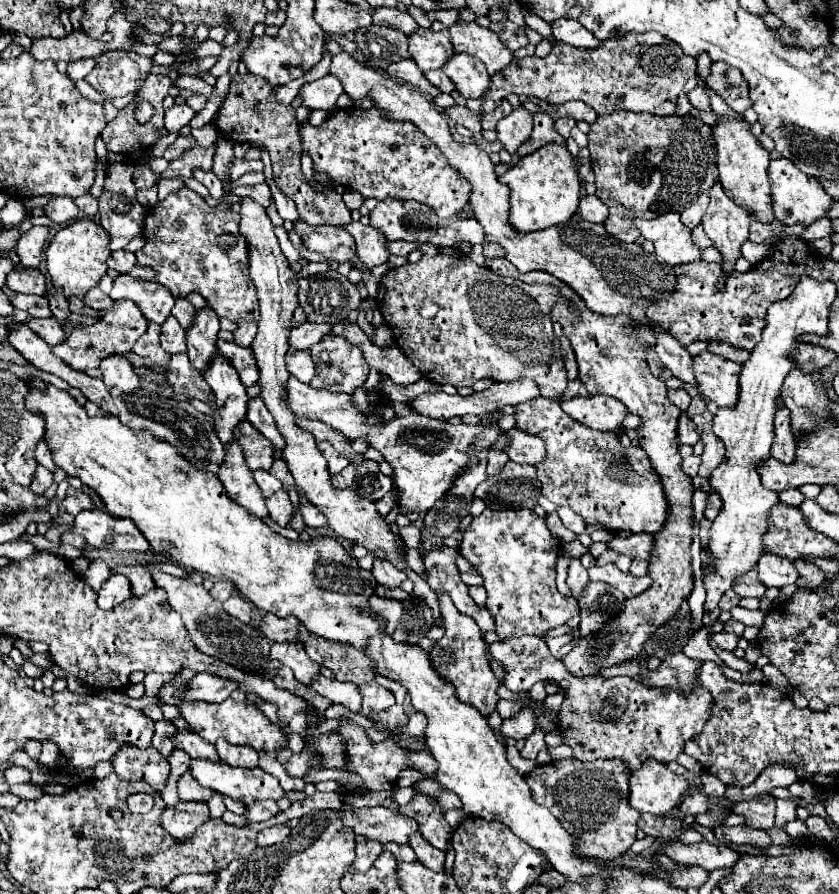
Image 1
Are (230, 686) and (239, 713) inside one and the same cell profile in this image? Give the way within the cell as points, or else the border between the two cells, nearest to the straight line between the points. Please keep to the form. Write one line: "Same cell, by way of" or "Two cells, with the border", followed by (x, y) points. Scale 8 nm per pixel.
Two cells, with the border (188, 681), (186, 692), (182, 695), (183, 698), (189, 700), (202, 700), (210, 703), (222, 703), (222, 701), (225, 701), (226, 699), (230, 698)

